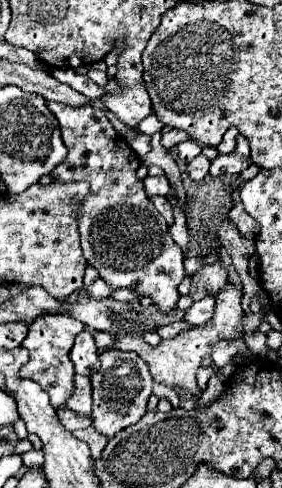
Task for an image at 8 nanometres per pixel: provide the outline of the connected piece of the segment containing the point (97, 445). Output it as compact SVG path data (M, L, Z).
M93 427L79 429L79 431L75 431L73 435L75 435L77 439L81 439L81 441L85 441L85 443L89 445L89 449L91 449L91 457L93 457L93 459L99 459L99 457L101 457L101 451L105 449L107 439L105 439L103 435L99 435Z

